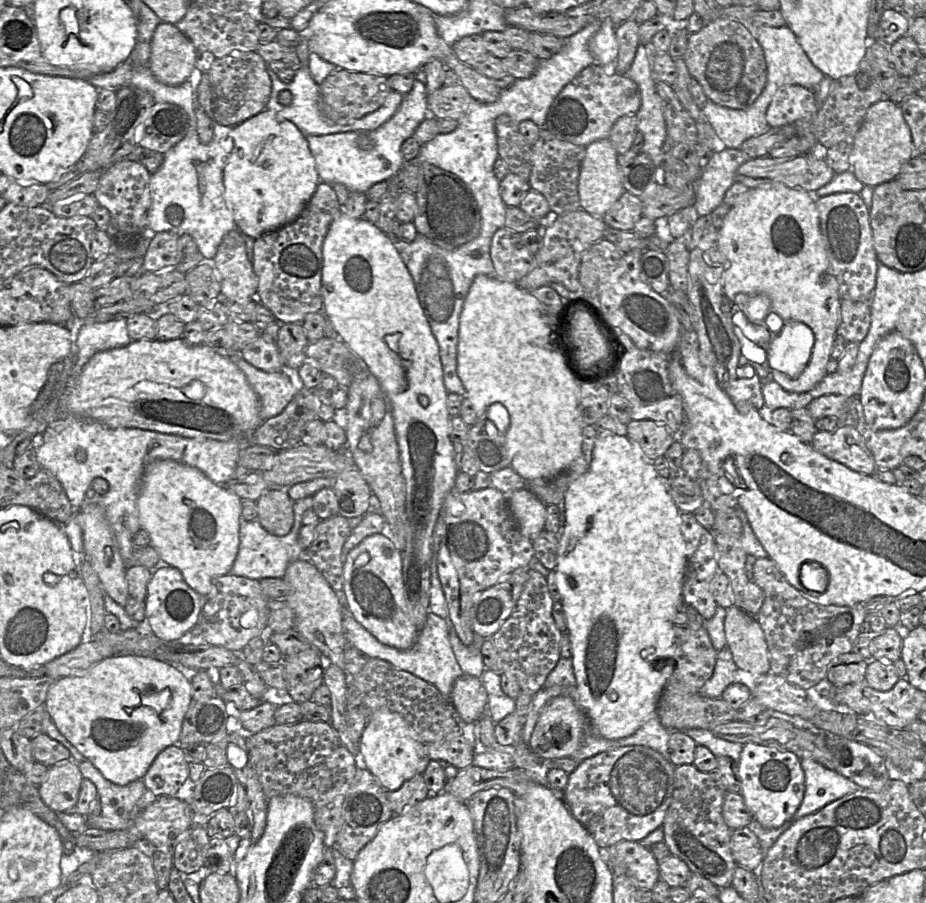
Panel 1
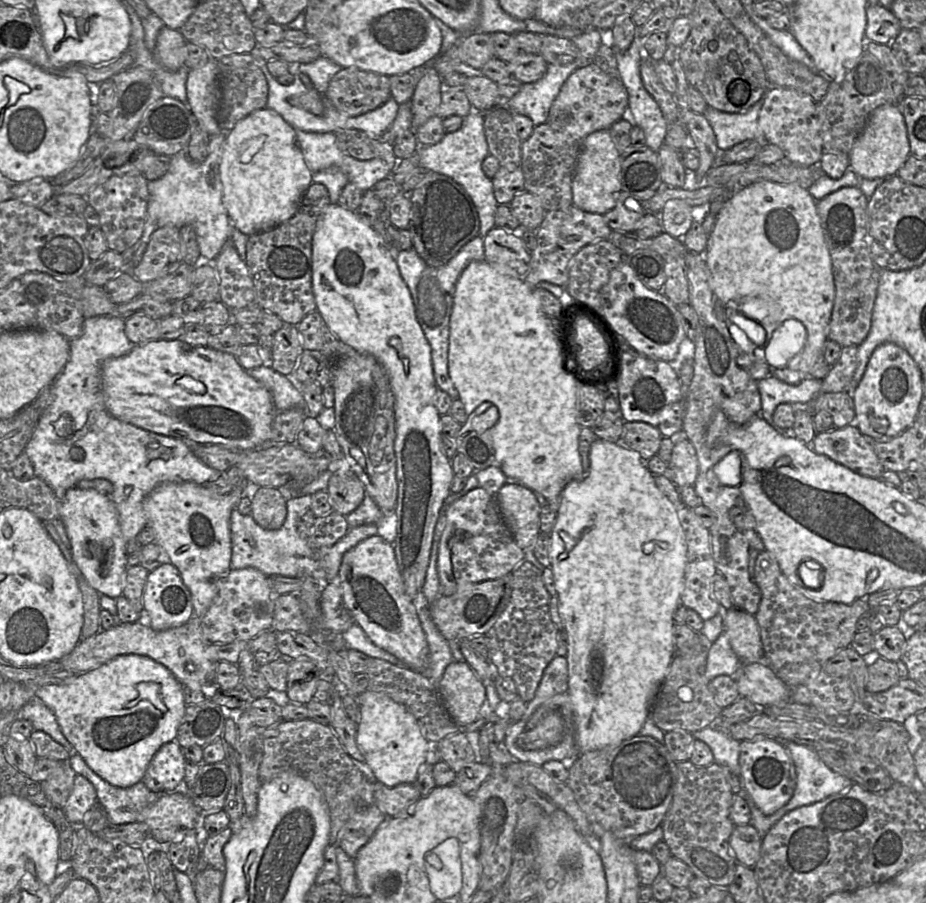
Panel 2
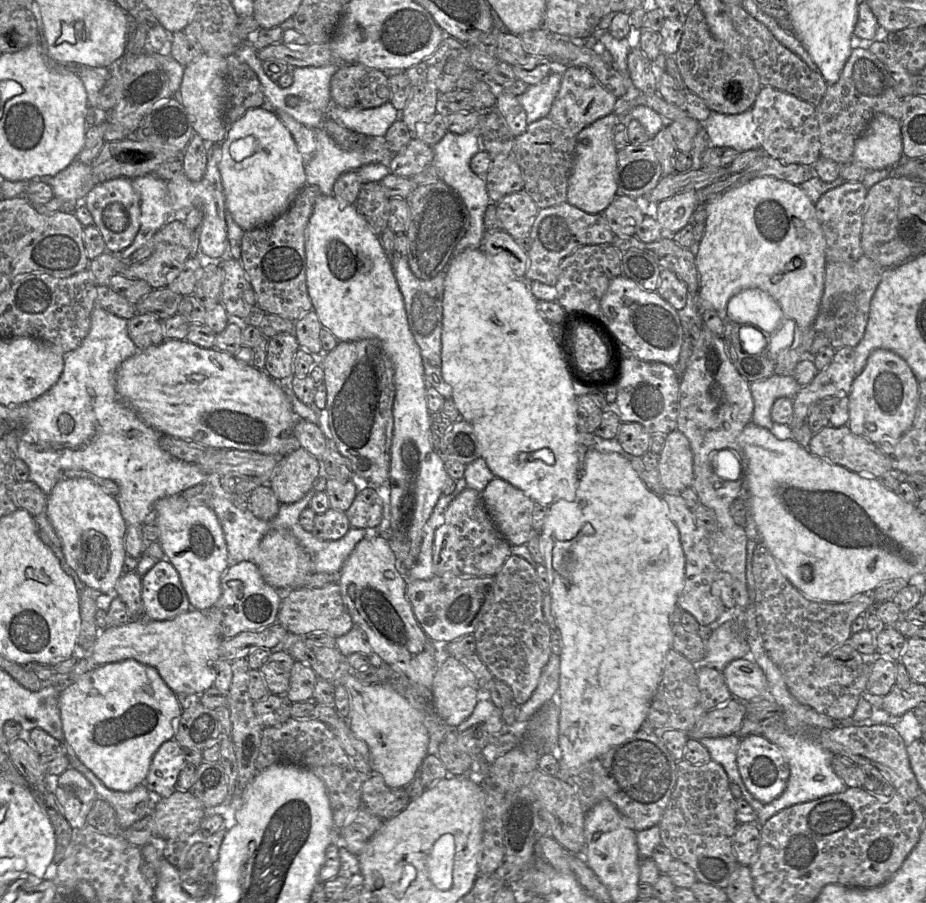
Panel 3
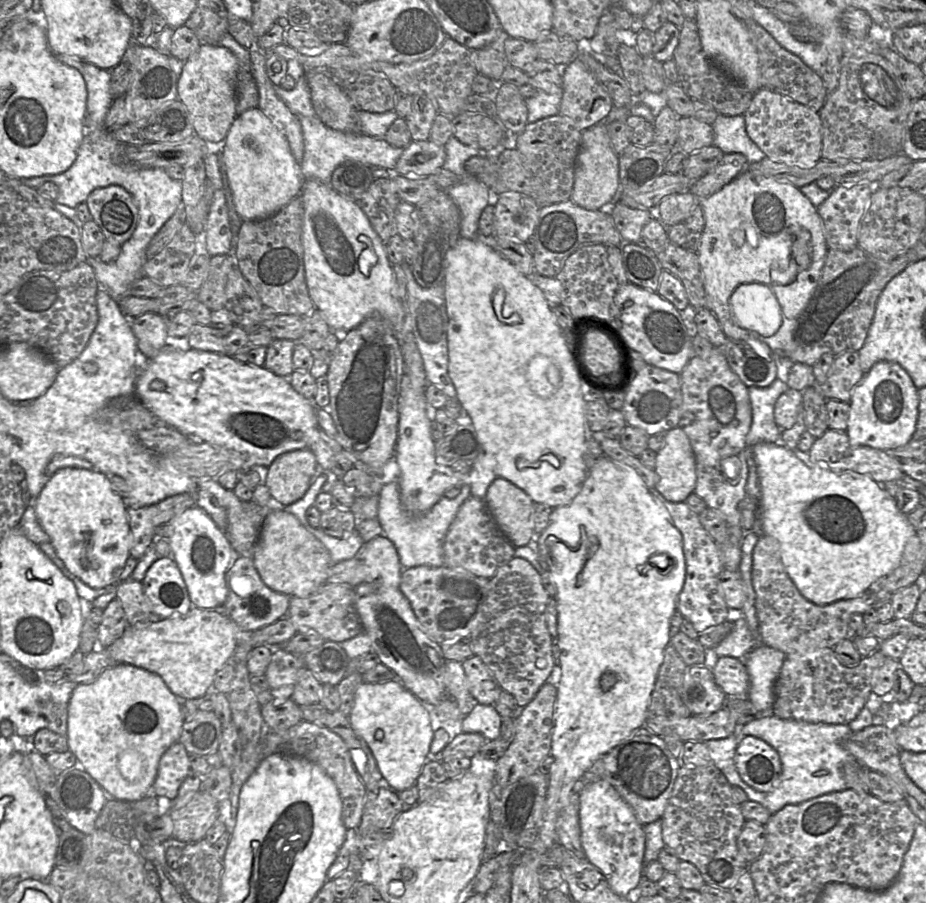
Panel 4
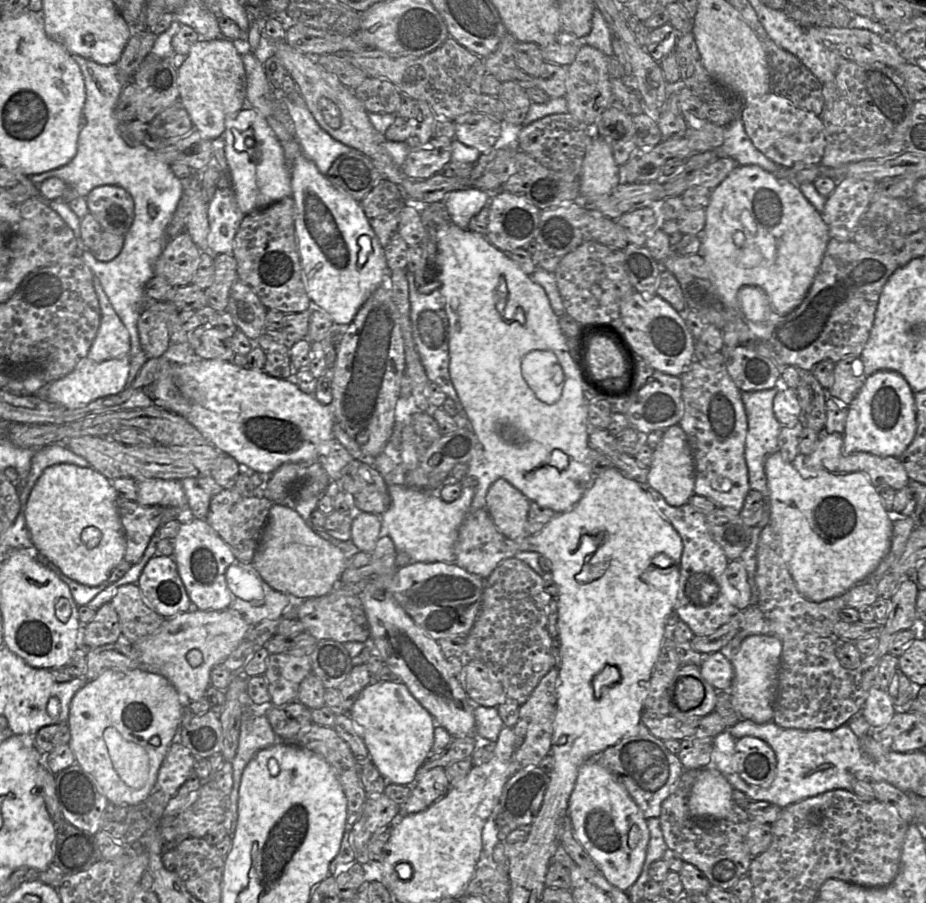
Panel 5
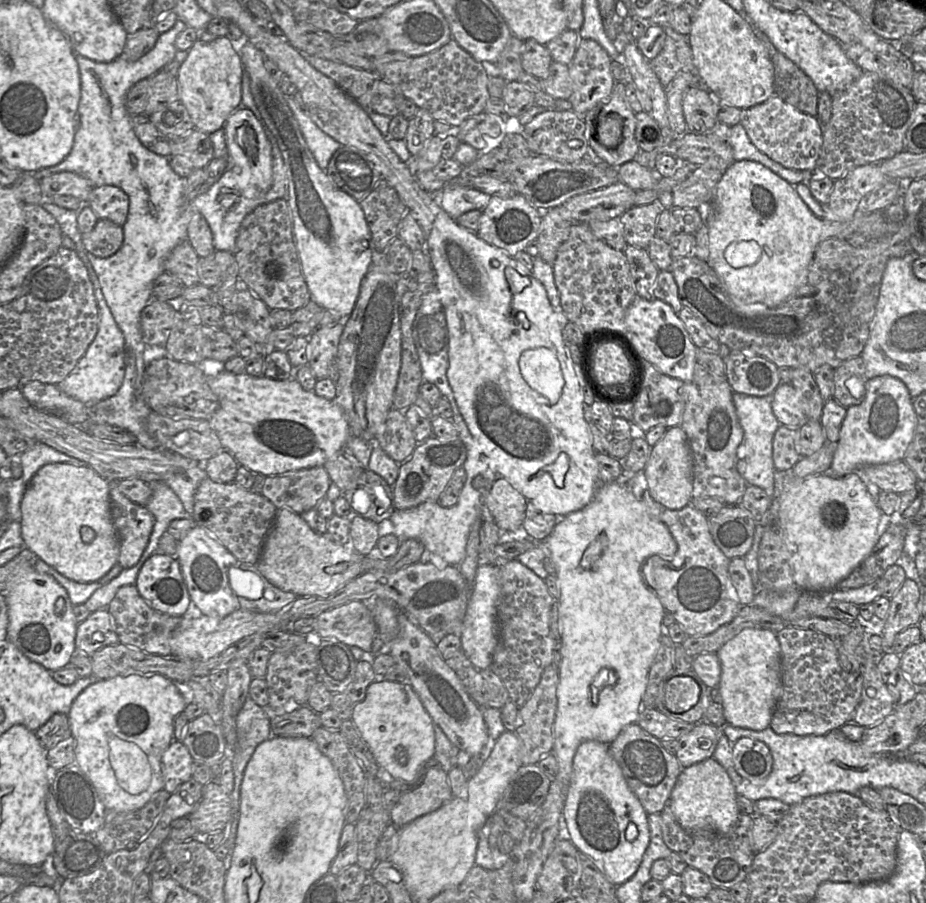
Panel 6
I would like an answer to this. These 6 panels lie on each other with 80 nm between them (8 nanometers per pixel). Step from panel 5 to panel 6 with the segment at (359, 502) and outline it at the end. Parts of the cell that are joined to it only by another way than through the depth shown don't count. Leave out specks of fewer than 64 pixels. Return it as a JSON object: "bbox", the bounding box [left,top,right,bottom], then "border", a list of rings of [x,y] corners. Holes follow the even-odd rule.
{"bbox":[342,469,395,524],"border":[[[364,469],[357,478],[355,488],[345,491],[342,496],[348,502],[353,513],[357,513],[377,524],[388,519],[395,510],[392,488],[381,476],[368,469]],[[358,489],[362,489],[369,496],[369,505],[361,509],[353,503],[353,495]]]}

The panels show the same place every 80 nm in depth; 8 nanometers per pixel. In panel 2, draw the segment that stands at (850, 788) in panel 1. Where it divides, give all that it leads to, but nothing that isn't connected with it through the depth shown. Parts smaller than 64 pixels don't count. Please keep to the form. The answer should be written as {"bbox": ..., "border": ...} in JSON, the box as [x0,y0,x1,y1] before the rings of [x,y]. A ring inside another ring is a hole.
{"bbox":[782,742,853,813],"border":[[[794,742],[786,743],[785,748],[794,761],[797,775],[793,796],[782,807],[785,813],[848,790],[853,784],[848,777],[829,769],[813,748]]]}

